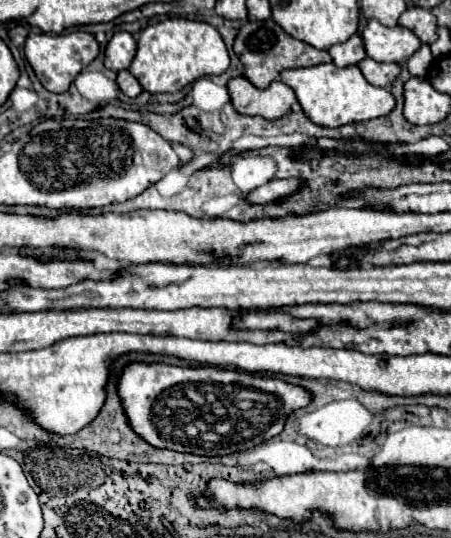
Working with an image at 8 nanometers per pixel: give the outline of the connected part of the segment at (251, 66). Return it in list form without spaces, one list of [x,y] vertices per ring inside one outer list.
[[[273,19],[269,21],[247,21],[233,43],[235,55],[241,59],[245,67],[245,77],[255,85],[255,87],[269,87],[271,81],[277,79],[277,75],[283,69],[295,69],[295,67],[311,67],[319,63],[331,63],[331,57],[323,49],[315,49],[299,39],[289,37]]]

